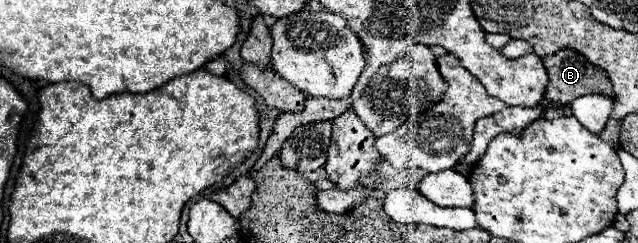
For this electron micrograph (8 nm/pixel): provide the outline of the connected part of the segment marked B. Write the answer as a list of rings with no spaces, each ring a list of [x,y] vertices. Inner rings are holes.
[[[571,48],[547,56],[543,64],[549,74],[545,96],[553,104],[567,104],[579,96],[595,94],[595,92],[613,96],[611,82],[605,70],[593,66],[583,54]]]

